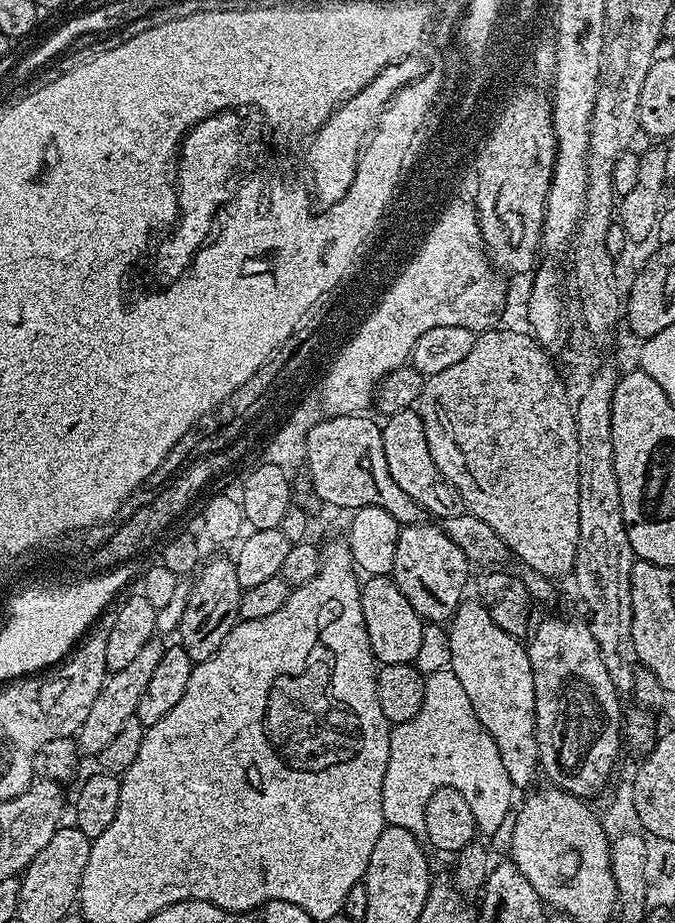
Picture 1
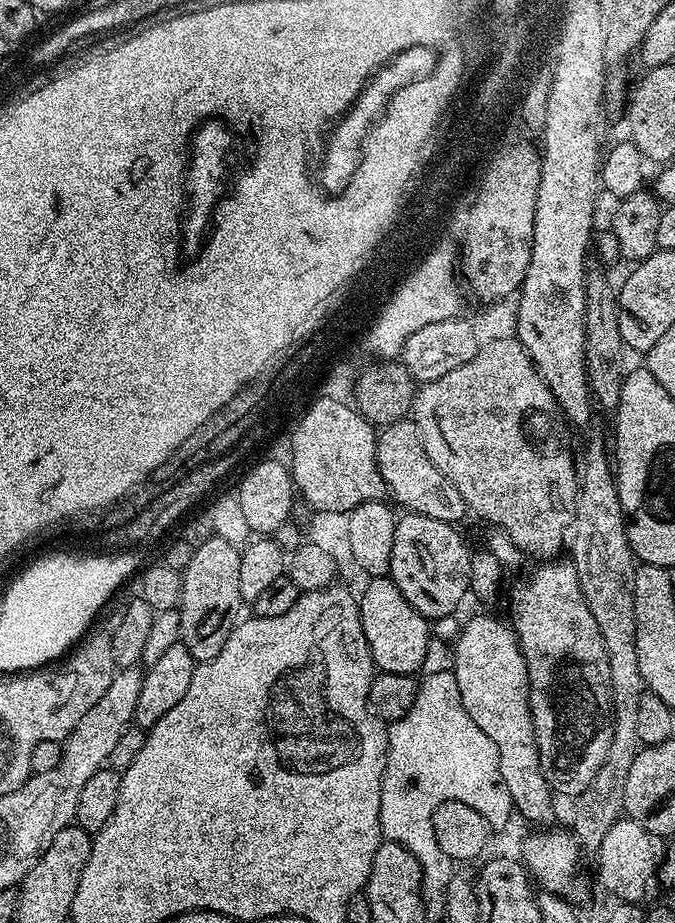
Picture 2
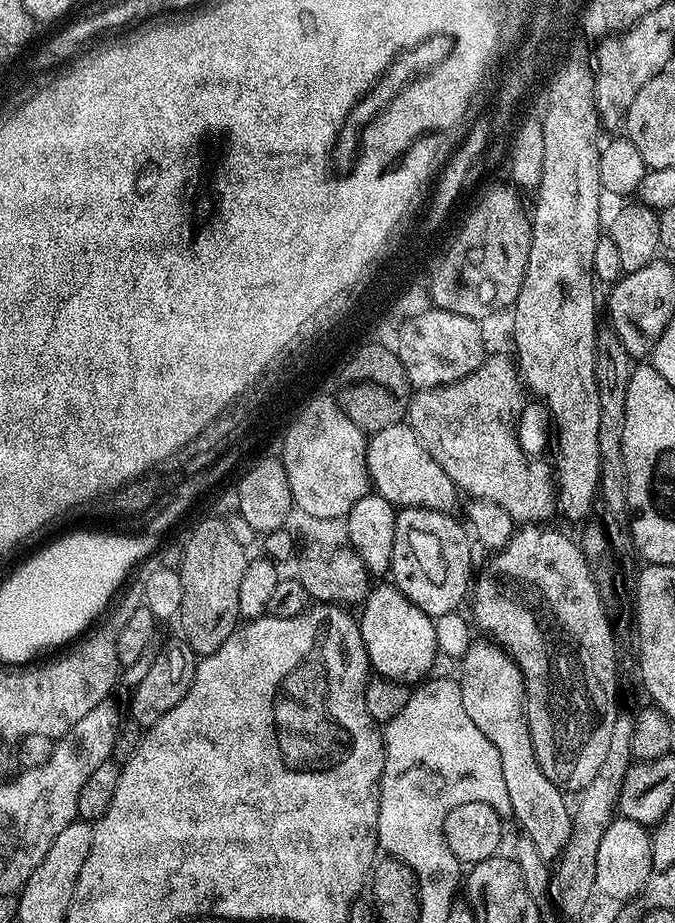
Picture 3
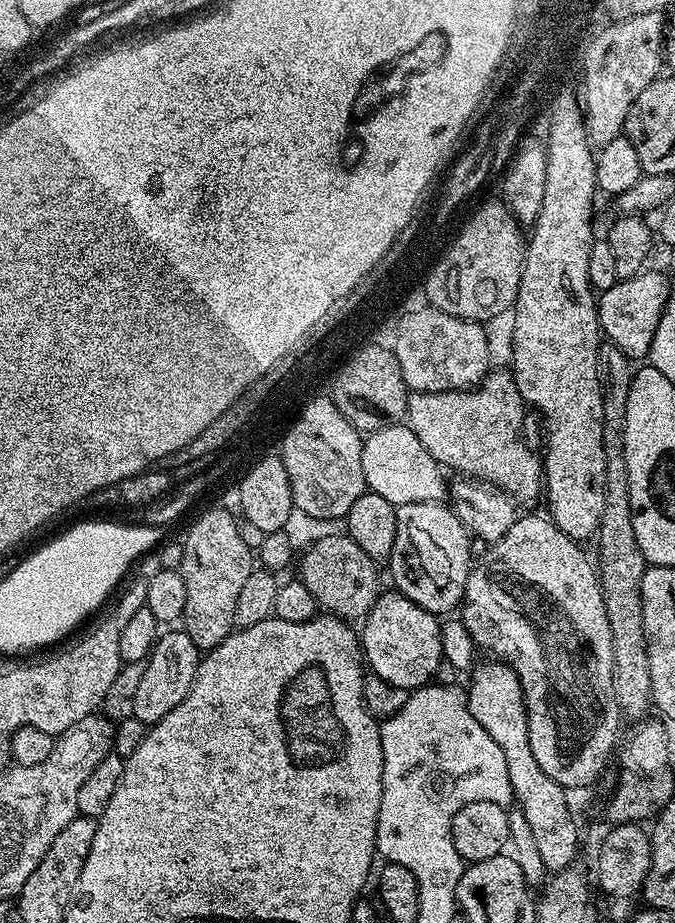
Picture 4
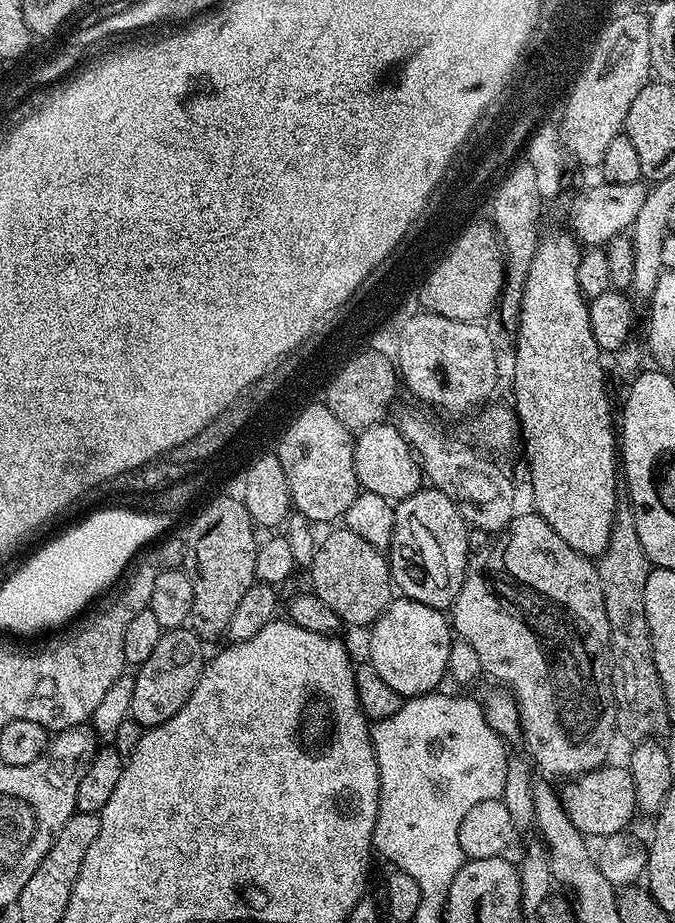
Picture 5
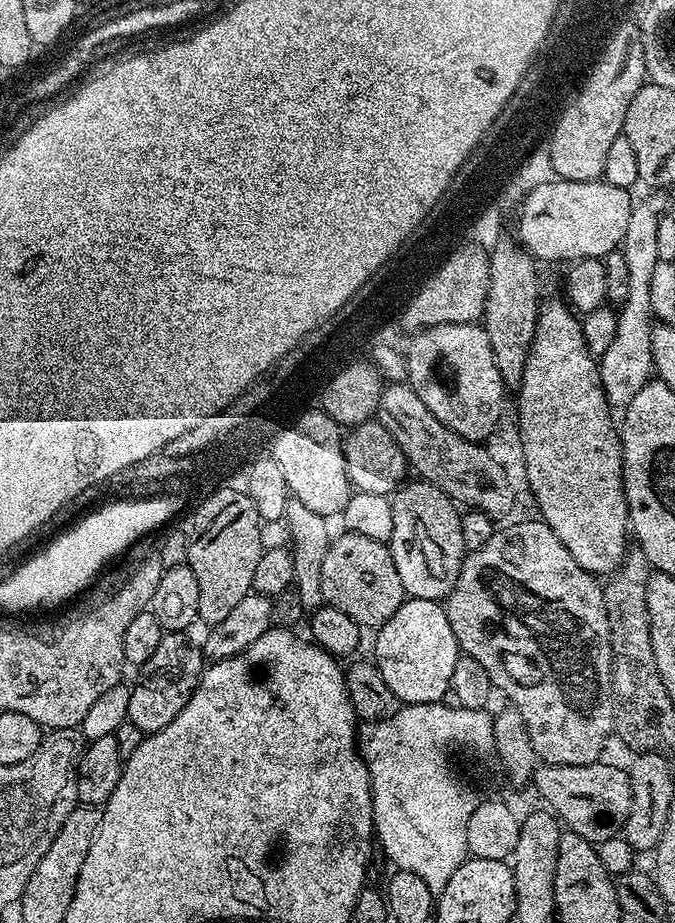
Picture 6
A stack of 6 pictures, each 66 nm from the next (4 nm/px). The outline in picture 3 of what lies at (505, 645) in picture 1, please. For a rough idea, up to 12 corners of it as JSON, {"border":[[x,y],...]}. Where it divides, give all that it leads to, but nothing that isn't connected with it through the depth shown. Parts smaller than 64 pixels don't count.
{"border":[[473,639],[458,660],[467,717],[502,758],[511,819],[552,862],[572,833],[538,766],[512,655]]}

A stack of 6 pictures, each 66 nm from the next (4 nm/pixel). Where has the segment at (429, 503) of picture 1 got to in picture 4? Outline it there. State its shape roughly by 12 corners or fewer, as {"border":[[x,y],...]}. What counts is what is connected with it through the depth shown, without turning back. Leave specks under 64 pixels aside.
{"border":[[397,422],[363,437],[367,491],[440,502],[445,469]]}

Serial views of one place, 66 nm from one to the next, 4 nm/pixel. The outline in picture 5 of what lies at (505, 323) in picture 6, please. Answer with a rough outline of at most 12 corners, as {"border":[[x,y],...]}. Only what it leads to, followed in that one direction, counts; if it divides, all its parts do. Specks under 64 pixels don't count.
{"border":[[518,168],[496,200],[508,248],[508,290],[498,316],[519,319],[526,274],[540,241],[538,190]]}

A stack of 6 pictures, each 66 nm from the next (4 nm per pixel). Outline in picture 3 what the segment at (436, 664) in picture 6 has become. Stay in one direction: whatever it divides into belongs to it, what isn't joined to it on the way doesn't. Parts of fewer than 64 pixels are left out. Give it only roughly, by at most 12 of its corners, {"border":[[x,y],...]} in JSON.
{"border":[[391,582],[362,601],[371,671],[409,686],[438,653],[433,617]]}

